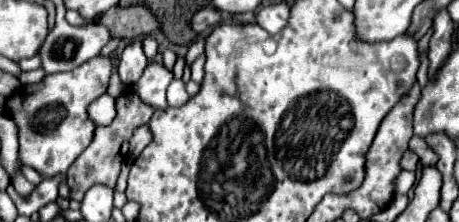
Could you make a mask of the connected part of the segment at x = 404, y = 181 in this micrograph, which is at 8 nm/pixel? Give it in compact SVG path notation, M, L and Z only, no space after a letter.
M403 170L402 174L398 176L398 180L396 180L396 192L402 192L402 194L406 194L406 192L408 192L408 190L415 185L415 183L415 172Z

